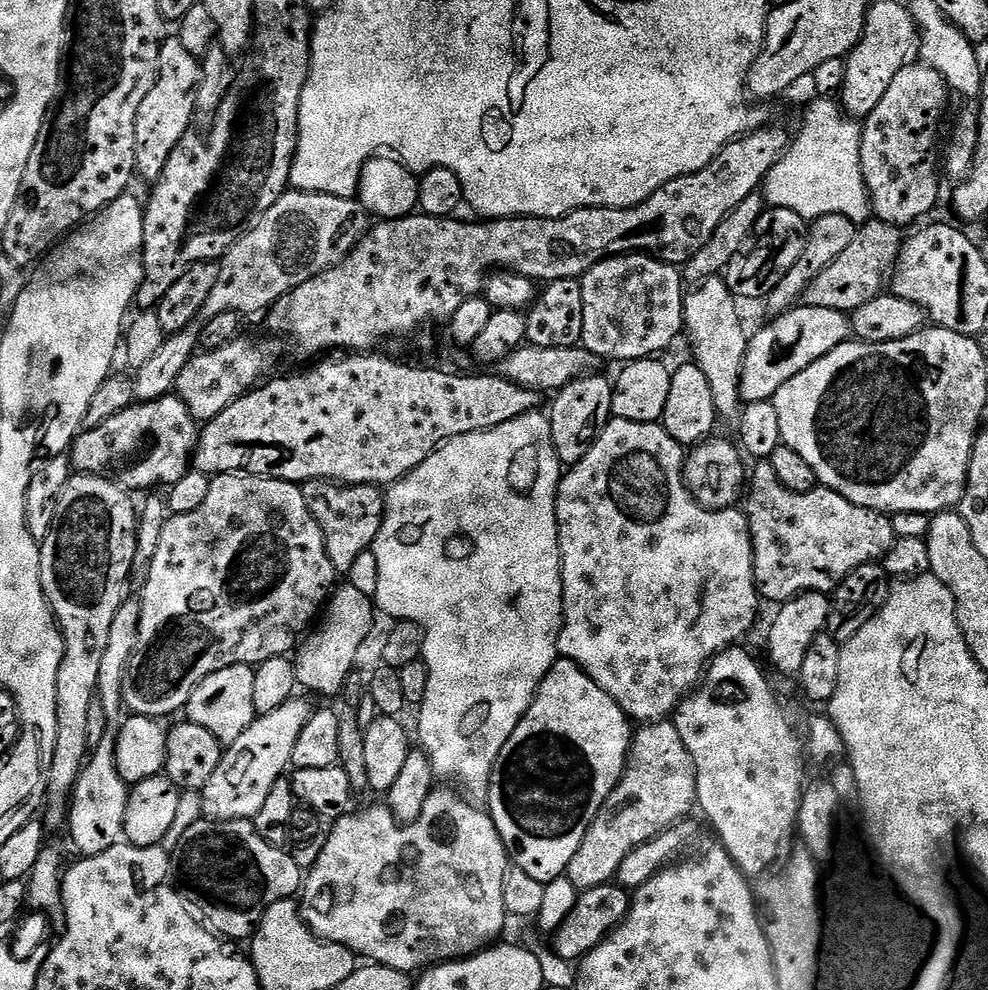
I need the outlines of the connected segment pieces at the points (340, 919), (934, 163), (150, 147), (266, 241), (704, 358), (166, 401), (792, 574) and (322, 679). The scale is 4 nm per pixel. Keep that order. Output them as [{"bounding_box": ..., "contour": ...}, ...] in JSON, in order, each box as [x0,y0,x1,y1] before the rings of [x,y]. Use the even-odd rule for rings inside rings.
[{"bounding_box":[298,790,510,974],"contour":[[[433,790],[430,798],[426,798],[426,806],[422,806],[422,814],[418,814],[418,818],[413,824],[400,824],[394,818],[392,809],[383,803],[376,804],[373,808],[364,808],[361,812],[349,811],[347,816],[341,816],[339,820],[335,821],[331,825],[332,833],[329,834],[324,848],[322,844],[314,857],[316,865],[309,872],[307,869],[306,879],[302,884],[302,895],[299,897],[298,903],[300,916],[304,919],[308,929],[320,940],[346,946],[350,951],[355,952],[357,957],[363,958],[365,961],[409,974],[415,974],[416,971],[419,973],[421,970],[427,970],[437,964],[463,960],[465,956],[475,956],[477,952],[483,952],[485,948],[489,947],[497,939],[495,936],[503,930],[504,920],[506,921],[504,881],[510,872],[510,857],[494,826],[492,817],[488,815],[487,811],[480,809],[479,812],[476,809],[479,807],[475,803],[460,800],[455,800],[454,797],[447,796],[440,790]]]},{"bounding_box":[860,62,950,226],"contour":[[[909,62],[904,65],[902,70],[898,70],[897,76],[894,77],[894,82],[890,82],[890,90],[886,90],[885,96],[882,97],[882,102],[878,102],[878,106],[868,115],[868,119],[860,133],[860,165],[864,175],[864,185],[868,191],[870,212],[875,219],[885,220],[888,224],[905,226],[904,224],[912,224],[915,220],[922,219],[935,206],[936,199],[940,196],[940,176],[942,177],[942,168],[938,163],[942,152],[941,149],[938,150],[936,147],[940,144],[940,123],[943,122],[944,111],[948,108],[948,96],[950,97],[950,89],[938,70],[921,62]]]},{"bounding_box":[134,38,201,182],"contour":[[[168,38],[161,43],[158,58],[158,74],[154,86],[150,86],[150,94],[142,98],[142,106],[138,106],[138,118],[134,122],[134,150],[136,151],[136,176],[139,179],[154,182],[162,174],[170,154],[174,154],[174,146],[193,127],[192,120],[196,116],[196,95],[201,79],[201,61],[182,46],[178,38]]]},{"bounding_box":[201,191,370,321],"contour":[[[285,191],[239,236],[219,261],[218,282],[202,306],[201,321],[227,312],[260,312],[286,293],[344,261],[370,227],[370,217],[359,199],[338,198],[321,192]]]},{"bounding_box":[684,278,749,417],"contour":[[[713,278],[703,280],[695,285],[684,297],[684,332],[688,336],[688,344],[692,347],[691,359],[706,374],[706,382],[710,384],[710,394],[714,396],[714,406],[721,417],[735,417],[742,407],[740,398],[740,375],[744,365],[744,355],[748,349],[749,333],[744,333],[744,324],[740,321],[740,312],[736,309],[737,297],[728,288],[727,279]]]},{"bounding_box":[70,394,198,490],"contour":[[[169,394],[157,400],[133,403],[132,407],[122,410],[122,414],[114,414],[114,418],[102,422],[96,428],[81,431],[72,441],[70,463],[77,473],[106,478],[125,490],[152,488],[155,484],[171,486],[190,471],[197,439],[198,421],[192,417],[179,396]]]},{"bounding_box":[746,462,898,606],"contour":[[[760,462],[755,467],[746,484],[746,515],[752,539],[754,582],[761,601],[768,603],[769,600],[772,606],[779,606],[803,592],[831,594],[848,575],[858,570],[858,566],[883,561],[892,543],[898,539],[885,513],[852,504],[833,488],[817,486],[809,492],[794,492],[778,482],[771,463]]]},{"bounding_box":[294,583,373,698],"contour":[[[341,583],[333,591],[314,631],[299,645],[294,656],[296,683],[303,691],[305,688],[308,692],[317,692],[320,696],[330,698],[340,695],[347,676],[357,667],[355,664],[360,656],[360,647],[372,632],[372,612],[373,601],[362,594],[362,590],[354,590],[352,584]]]}]

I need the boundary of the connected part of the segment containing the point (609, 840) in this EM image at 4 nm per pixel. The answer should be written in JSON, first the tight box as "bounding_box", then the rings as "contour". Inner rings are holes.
{"bounding_box":[566,723,696,889],"contour":[[[675,723],[646,724],[635,729],[624,776],[598,810],[578,854],[570,858],[566,879],[578,889],[597,888],[615,881],[622,858],[647,840],[679,824],[696,804],[696,767]]]}

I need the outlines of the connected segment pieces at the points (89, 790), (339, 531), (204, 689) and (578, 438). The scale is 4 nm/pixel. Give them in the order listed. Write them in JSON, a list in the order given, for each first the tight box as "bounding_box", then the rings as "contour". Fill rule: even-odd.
[{"bounding_box":[66,730,130,857],"contour":[[[109,730],[84,761],[68,806],[66,832],[72,835],[72,844],[81,857],[97,856],[124,840],[129,791],[130,785],[118,774],[116,765],[116,732]]]},{"bounding_box":[303,480,385,574],"contour":[[[314,480],[303,485],[306,506],[318,522],[324,535],[326,554],[338,574],[346,574],[358,558],[358,554],[369,551],[376,535],[380,533],[380,523],[384,517],[385,493],[371,484],[333,484],[327,480]]]},{"bounding_box":[186,664,258,746],"contour":[[[235,664],[210,674],[190,694],[186,705],[187,719],[202,726],[202,730],[210,730],[210,734],[214,734],[221,745],[227,746],[242,738],[242,734],[258,715],[254,710],[255,673],[256,669],[251,664]]]},{"bounding_box":[547,375,613,466],"contour":[[[600,375],[578,378],[551,397],[552,412],[549,411],[547,417],[552,431],[552,445],[561,465],[571,466],[582,462],[582,458],[586,458],[590,446],[612,416],[613,381]]]}]

